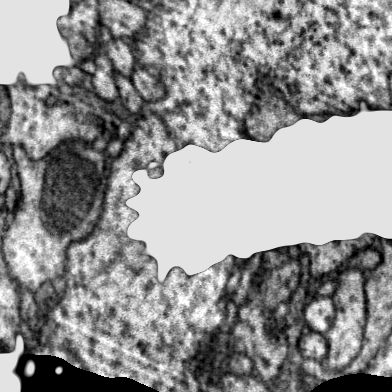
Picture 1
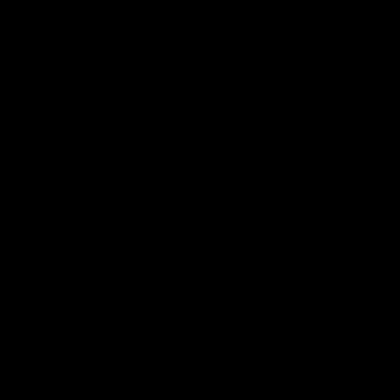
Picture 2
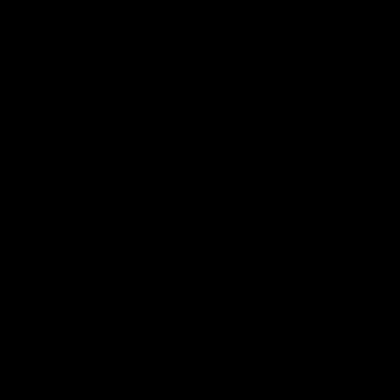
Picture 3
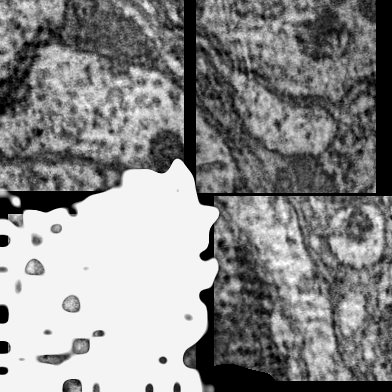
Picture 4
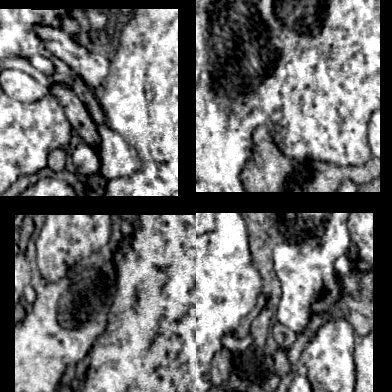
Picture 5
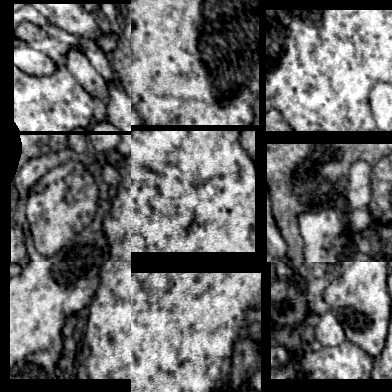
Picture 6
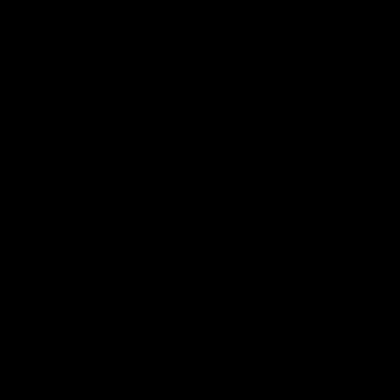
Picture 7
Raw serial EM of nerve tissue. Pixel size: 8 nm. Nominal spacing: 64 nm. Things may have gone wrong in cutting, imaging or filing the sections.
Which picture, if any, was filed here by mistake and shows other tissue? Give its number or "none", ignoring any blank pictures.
4

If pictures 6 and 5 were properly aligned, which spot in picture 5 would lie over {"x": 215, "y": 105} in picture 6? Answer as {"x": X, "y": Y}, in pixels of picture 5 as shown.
{"x": 215, "y": 135}

